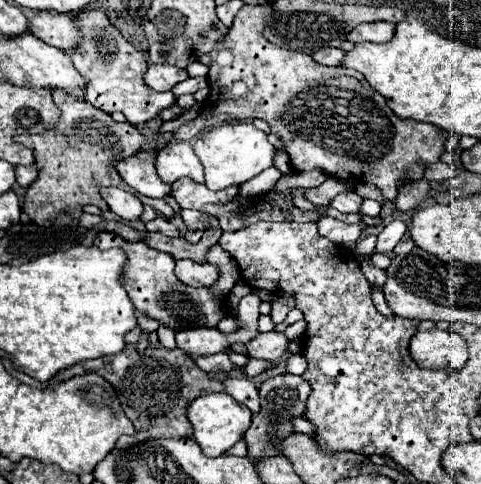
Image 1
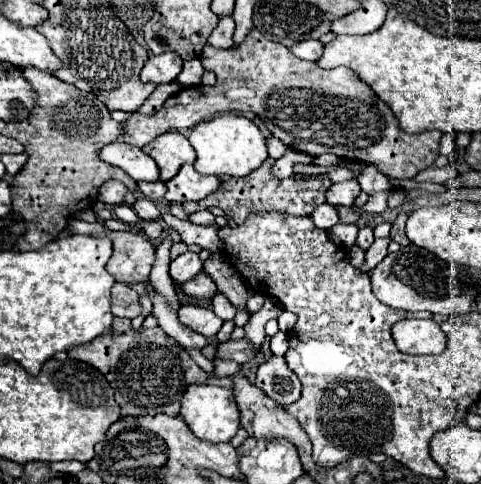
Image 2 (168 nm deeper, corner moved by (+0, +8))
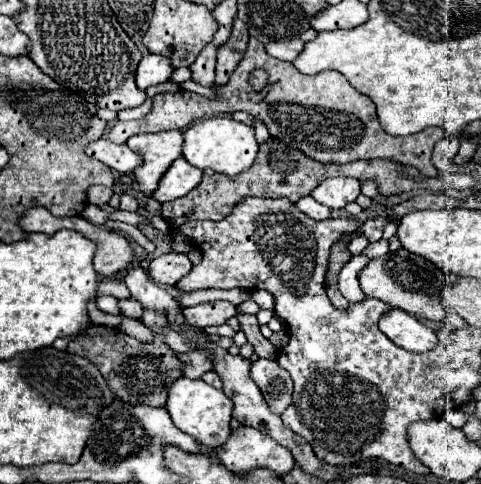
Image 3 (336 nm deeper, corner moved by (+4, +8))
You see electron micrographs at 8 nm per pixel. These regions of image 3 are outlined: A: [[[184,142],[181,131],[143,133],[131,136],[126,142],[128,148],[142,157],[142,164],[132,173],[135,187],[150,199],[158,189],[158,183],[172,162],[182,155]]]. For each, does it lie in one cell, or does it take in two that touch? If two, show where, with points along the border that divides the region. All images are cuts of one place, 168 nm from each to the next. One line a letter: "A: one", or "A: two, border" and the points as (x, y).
A: one

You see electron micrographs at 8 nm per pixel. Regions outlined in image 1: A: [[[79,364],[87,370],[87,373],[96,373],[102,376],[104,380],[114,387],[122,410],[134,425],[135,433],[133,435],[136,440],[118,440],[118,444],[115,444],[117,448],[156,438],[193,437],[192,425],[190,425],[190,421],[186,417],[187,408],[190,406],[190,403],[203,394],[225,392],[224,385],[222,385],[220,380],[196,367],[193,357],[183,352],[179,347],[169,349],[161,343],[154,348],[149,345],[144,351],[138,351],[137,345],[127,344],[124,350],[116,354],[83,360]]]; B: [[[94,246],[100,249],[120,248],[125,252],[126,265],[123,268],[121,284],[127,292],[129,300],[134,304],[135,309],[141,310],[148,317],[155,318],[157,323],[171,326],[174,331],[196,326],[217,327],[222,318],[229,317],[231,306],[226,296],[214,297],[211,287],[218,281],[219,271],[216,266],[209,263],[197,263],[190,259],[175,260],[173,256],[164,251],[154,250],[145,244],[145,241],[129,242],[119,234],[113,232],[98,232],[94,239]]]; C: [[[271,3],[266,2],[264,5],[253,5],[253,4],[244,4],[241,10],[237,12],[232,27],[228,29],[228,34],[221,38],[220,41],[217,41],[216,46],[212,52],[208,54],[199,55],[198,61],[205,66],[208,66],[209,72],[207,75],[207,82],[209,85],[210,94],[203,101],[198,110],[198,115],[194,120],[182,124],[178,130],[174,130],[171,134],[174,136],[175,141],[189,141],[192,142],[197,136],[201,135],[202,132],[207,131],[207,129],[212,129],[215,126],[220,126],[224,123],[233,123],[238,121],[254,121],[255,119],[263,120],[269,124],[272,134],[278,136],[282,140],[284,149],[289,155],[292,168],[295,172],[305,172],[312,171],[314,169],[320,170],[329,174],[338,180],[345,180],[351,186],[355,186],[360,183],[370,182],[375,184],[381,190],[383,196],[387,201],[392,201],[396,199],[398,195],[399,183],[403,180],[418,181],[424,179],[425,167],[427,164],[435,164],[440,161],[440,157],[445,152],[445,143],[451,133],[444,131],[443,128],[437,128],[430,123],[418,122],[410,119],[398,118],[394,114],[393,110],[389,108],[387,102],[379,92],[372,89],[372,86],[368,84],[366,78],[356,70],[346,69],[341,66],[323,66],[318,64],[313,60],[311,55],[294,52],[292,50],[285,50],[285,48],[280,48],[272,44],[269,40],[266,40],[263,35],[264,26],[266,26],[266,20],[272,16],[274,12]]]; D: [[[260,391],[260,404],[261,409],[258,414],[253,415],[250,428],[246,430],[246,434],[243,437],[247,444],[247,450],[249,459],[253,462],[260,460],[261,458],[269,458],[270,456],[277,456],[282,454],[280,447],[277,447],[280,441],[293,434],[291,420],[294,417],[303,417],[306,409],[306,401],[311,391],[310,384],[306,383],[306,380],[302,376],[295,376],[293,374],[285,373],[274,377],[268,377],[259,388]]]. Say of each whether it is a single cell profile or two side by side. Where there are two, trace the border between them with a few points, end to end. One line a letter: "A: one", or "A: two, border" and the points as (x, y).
A: one
B: two, border (175, 260), (173, 273), (182, 282), (196, 287), (210, 287)
C: one
D: one

